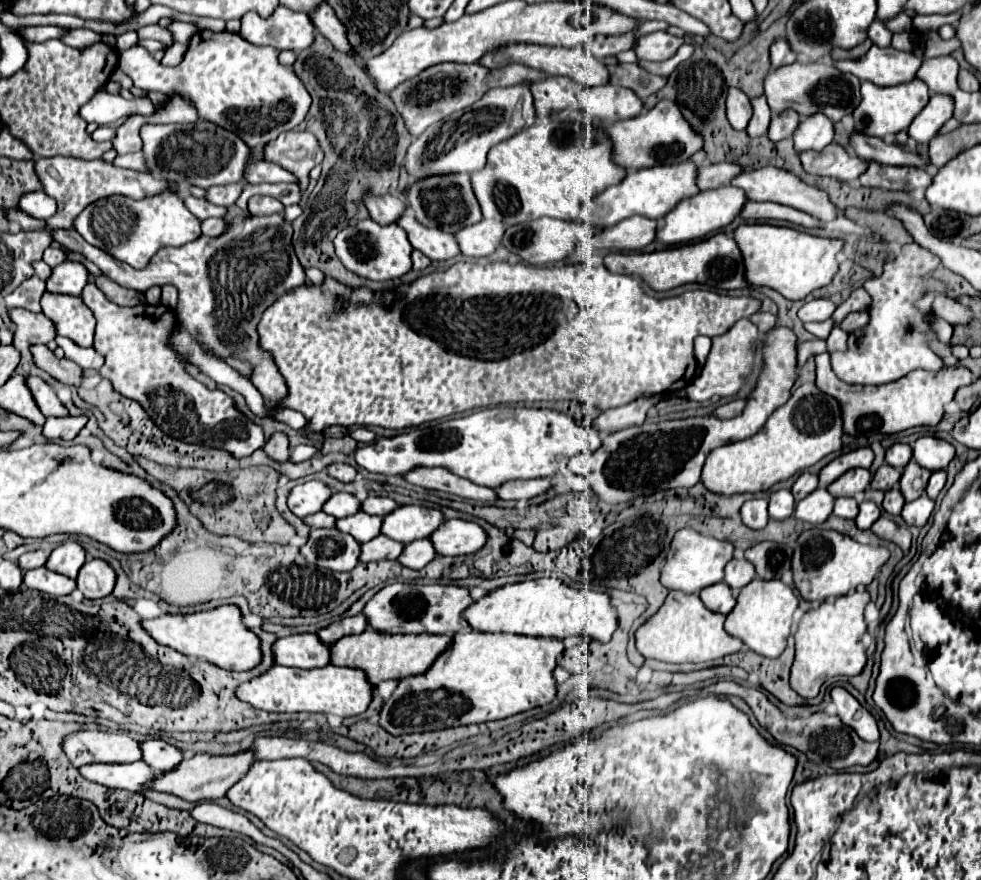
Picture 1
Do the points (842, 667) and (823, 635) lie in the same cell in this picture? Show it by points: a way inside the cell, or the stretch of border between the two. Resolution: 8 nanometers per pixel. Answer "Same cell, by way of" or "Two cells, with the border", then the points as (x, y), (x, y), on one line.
Same cell, by way of (833, 651)

